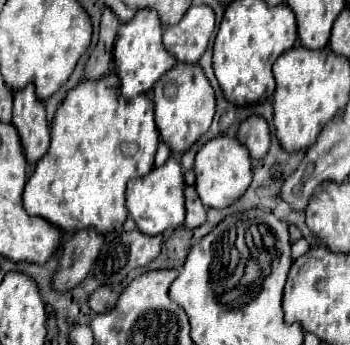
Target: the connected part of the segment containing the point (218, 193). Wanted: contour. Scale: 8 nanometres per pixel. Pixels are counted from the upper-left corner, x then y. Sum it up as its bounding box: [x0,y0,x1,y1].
[195,136,251,208]

